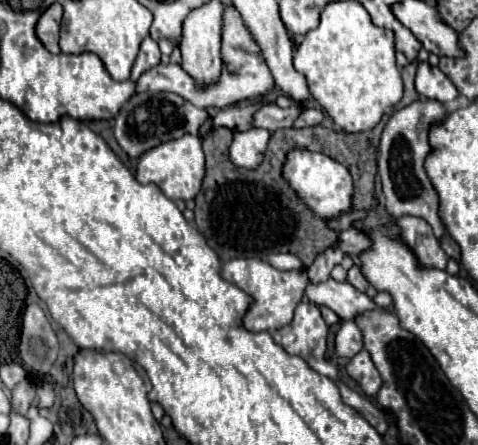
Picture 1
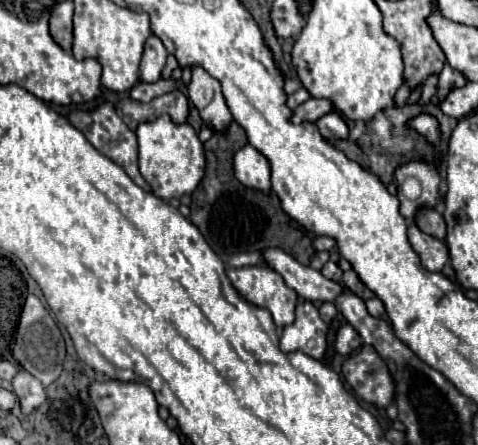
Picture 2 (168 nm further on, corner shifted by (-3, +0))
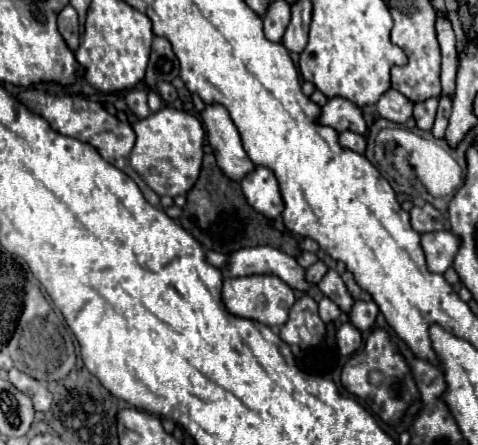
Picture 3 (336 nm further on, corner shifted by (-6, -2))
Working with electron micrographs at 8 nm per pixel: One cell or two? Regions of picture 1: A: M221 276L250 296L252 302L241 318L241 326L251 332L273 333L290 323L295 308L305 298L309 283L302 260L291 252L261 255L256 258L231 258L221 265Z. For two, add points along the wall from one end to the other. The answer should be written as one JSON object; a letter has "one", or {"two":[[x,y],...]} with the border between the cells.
{"A":{"two":[[266,256],[265,258],[279,269],[302,268]]}}

